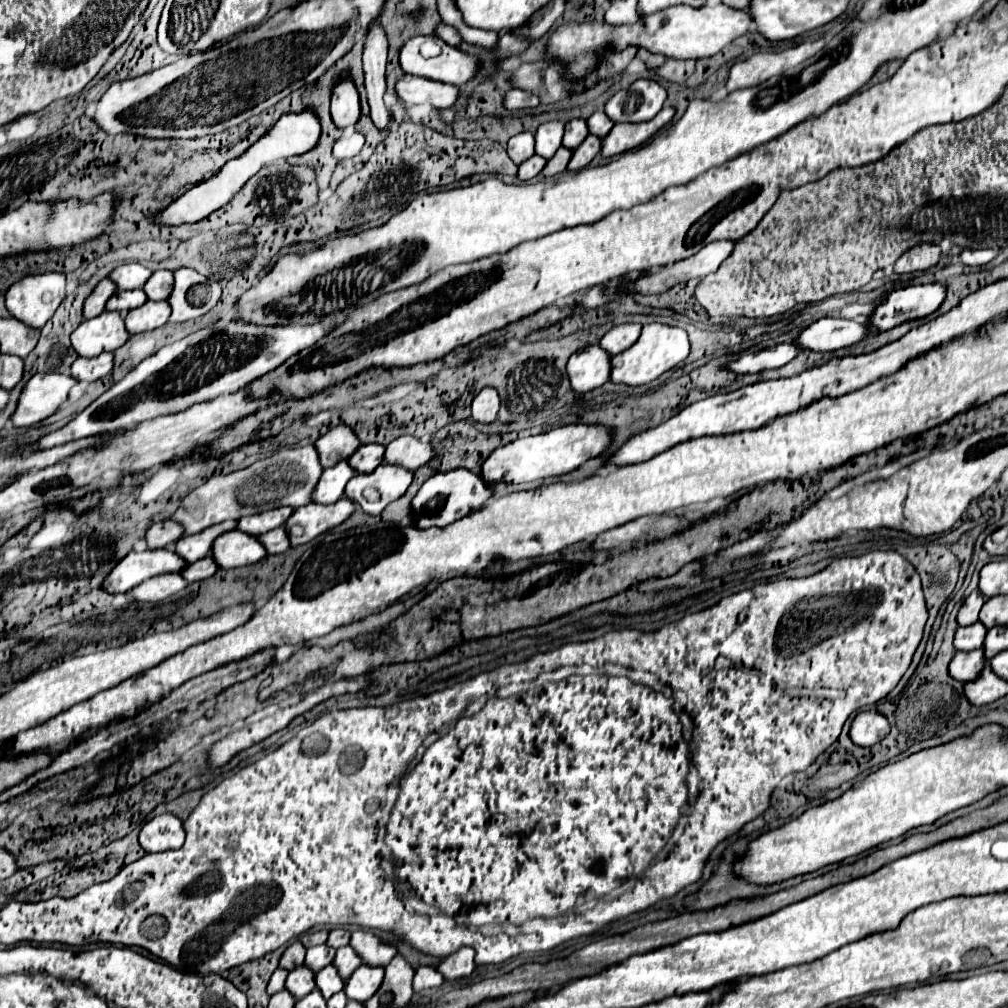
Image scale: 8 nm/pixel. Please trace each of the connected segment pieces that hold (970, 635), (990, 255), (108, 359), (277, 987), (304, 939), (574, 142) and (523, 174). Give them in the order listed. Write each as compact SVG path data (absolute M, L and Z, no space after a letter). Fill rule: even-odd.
M981 621L967 625L967 627L959 627L957 633L955 633L955 649L957 651L979 649L985 641L985 635L987 635L987 629Z
M985 249L985 251L971 251L967 255L963 255L963 263L971 265L971 267L983 267L987 263L991 263L997 257L997 253L993 249Z
M103 353L93 359L77 357L71 365L71 375L77 381L97 381L105 375L109 375L113 369L113 353Z
M277 969L275 973L273 973L273 977L271 977L271 981L269 981L269 985L267 985L267 995L275 995L277 991L281 991L283 987L285 987L285 979L287 979L287 969Z
M319 929L319 931L313 931L313 933L305 933L301 935L301 943L309 949L309 947L315 947L315 945L323 945L327 941L327 929Z
M573 119L565 125L565 137L563 137L563 147L575 151L583 141L585 137L589 135L587 131L587 123L583 119Z
M533 155L531 159L527 159L527 163L521 163L521 167L519 167L519 179L521 181L531 181L533 177L537 177L541 171L543 171L543 167L545 167L545 159L543 157L539 157L539 155Z

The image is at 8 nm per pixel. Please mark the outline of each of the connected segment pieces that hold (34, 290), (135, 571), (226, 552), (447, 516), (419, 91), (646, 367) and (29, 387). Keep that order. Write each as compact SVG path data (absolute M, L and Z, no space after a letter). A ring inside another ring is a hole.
M63 273L27 275L9 287L7 309L15 319L35 329L41 329L51 319L63 297L65 297Z
M153 549L135 553L131 551L115 571L107 577L105 589L109 593L125 593L143 583L149 577L163 573L179 573L187 567L187 561L179 557L173 549Z
M229 531L215 541L213 557L221 569L235 569L261 561L267 557L267 551L257 537L243 531Z
M453 469L449 473L437 473L423 483L423 487L417 491L417 495L411 501L413 525L417 529L447 527L449 523L471 513L473 507L483 505L493 495L493 491L495 491L495 487L485 485L481 475L471 473L469 469Z
M405 75L395 83L395 93L407 105L429 103L437 109L445 109L445 107L451 107L457 103L459 89L455 85L435 83L431 79Z
M649 323L643 327L641 337L635 345L631 345L627 351L611 357L611 381L623 383L629 387L645 385L663 375L665 371L673 369L681 361L685 361L689 355L689 339L687 333L679 327L669 327L663 323Z
M39 373L25 385L17 411L11 421L15 427L29 427L51 417L69 397L71 387L77 381L61 373Z

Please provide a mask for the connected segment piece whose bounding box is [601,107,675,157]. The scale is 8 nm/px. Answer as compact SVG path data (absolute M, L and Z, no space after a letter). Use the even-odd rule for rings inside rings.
M665 107L655 115L655 119L647 123L619 123L611 129L611 133L603 139L603 157L615 157L625 151L631 151L639 145L643 145L647 139L651 139L661 127L665 127L675 115L673 107Z

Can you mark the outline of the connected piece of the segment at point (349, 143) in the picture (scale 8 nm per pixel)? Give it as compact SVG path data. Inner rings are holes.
M349 131L349 135L343 135L343 137L337 139L337 143L333 147L333 155L337 159L355 157L361 151L363 143L365 143L365 137L359 131Z

